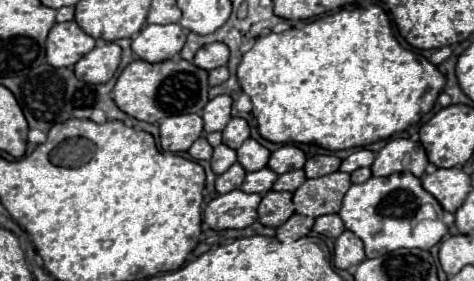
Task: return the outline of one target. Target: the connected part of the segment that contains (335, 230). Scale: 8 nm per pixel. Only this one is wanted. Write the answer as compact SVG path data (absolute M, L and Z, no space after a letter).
M322 215L316 219L314 227L312 227L312 233L316 235L324 235L324 237L330 237L330 239L338 239L342 233L344 233L344 223L338 215Z

